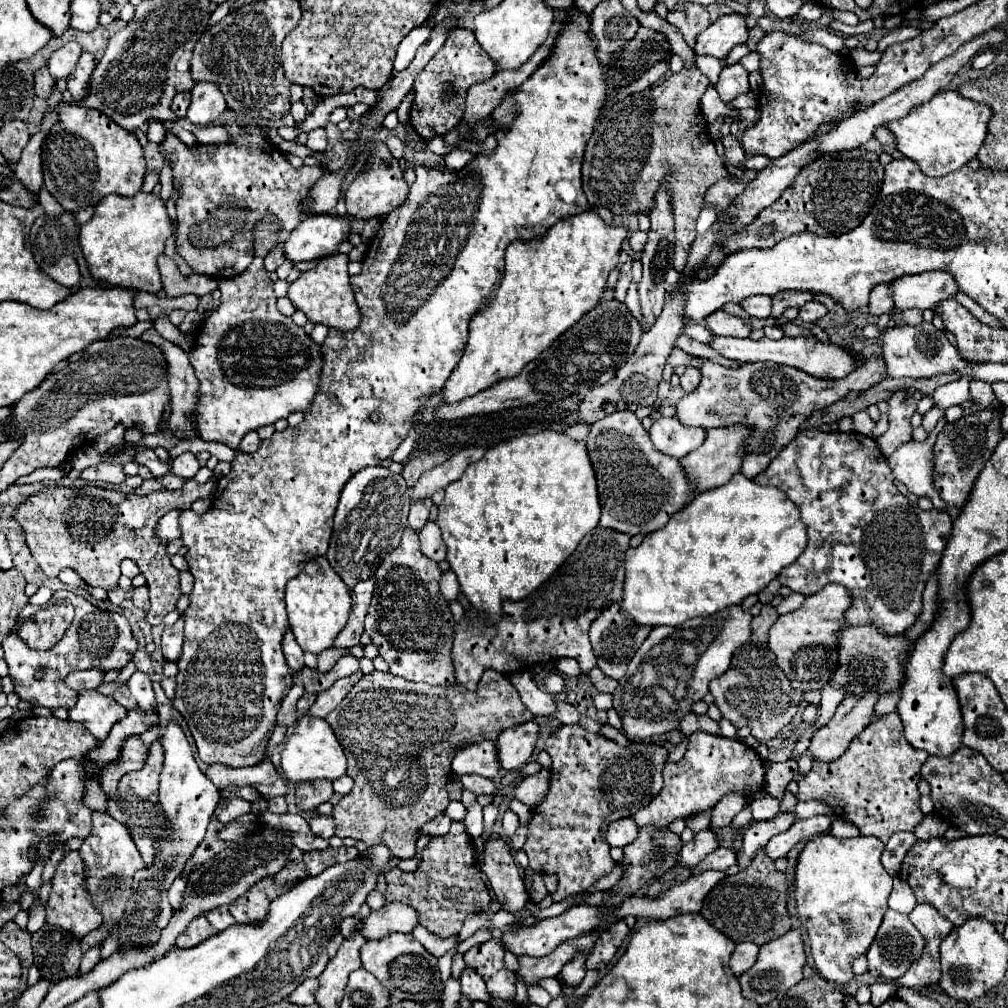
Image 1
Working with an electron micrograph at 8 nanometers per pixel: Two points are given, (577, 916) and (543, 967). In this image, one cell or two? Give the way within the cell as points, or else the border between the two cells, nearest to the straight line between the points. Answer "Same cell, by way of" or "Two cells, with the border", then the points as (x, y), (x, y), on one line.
Two cells, with the border (518, 957), (545, 957), (547, 954), (551, 954), (559, 944), (573, 938), (583, 937), (583, 934), (590, 934), (596, 929), (602, 928)

